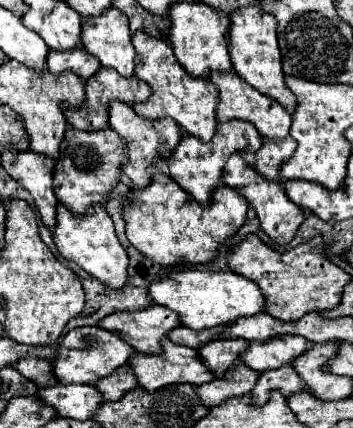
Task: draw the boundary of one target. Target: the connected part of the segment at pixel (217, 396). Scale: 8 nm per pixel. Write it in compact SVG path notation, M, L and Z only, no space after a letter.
M240 362L228 370L228 376L216 378L216 380L212 380L212 384L198 386L200 396L202 396L204 404L208 404L208 408L212 408L216 404L222 404L228 398L250 394L256 386L258 376L260 374L256 370L252 370Z

